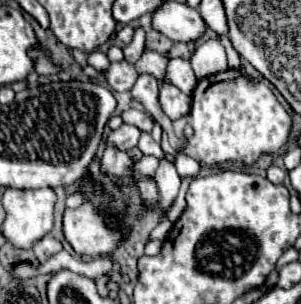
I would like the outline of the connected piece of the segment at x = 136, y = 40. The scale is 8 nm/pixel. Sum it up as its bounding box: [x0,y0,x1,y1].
[122,28,144,64]

